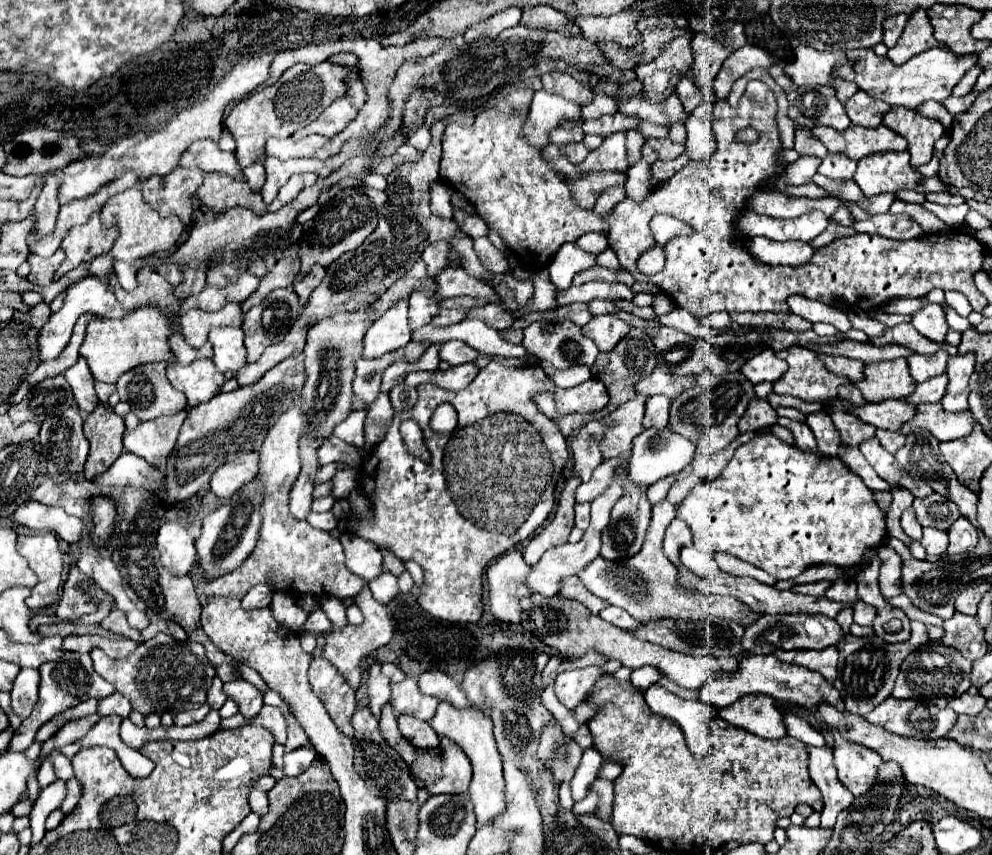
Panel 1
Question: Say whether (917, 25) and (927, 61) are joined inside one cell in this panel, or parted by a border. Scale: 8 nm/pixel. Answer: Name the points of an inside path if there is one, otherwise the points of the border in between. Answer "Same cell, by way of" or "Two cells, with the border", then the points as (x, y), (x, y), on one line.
Two cells, with the border (886, 56), (894, 64), (902, 65), (908, 62), (910, 58), (922, 54), (922, 52), (926, 52), (930, 48), (949, 49)

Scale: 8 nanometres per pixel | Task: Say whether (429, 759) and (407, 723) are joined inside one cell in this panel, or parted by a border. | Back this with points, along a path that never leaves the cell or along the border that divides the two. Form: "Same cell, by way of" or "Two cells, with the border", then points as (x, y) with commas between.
Two cells, with the border (398, 715), (397, 721), (402, 736), (410, 744), (416, 746), (416, 748), (422, 750), (437, 748), (441, 744), (442, 738)

